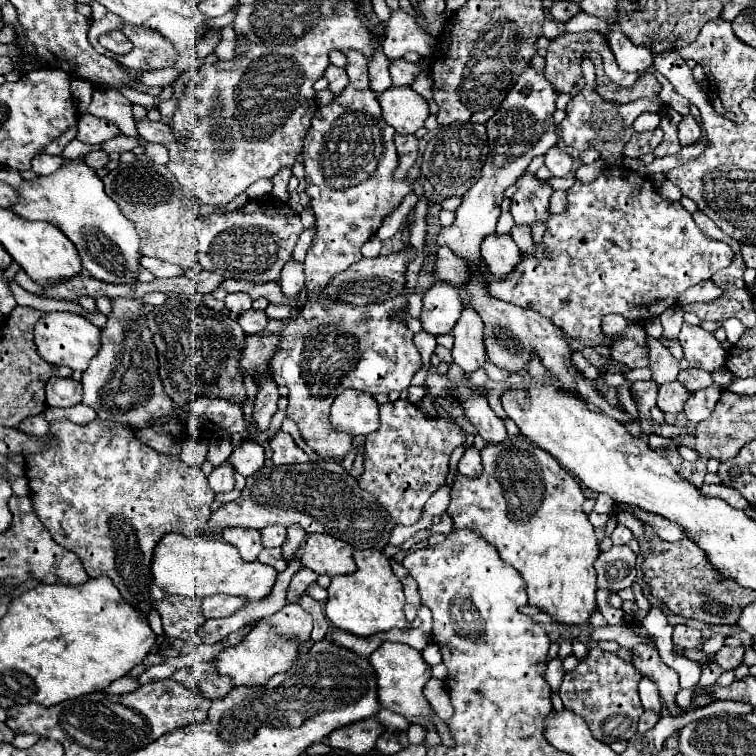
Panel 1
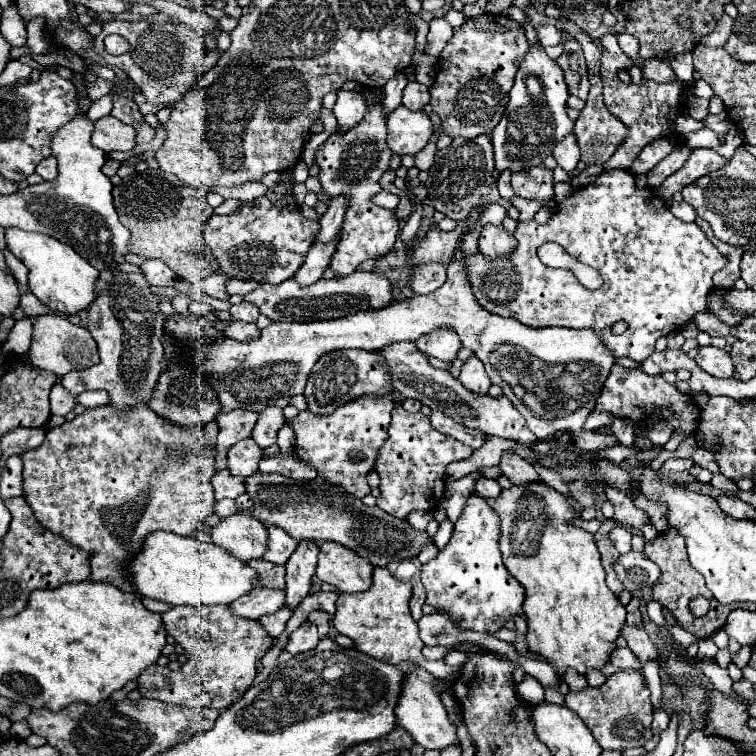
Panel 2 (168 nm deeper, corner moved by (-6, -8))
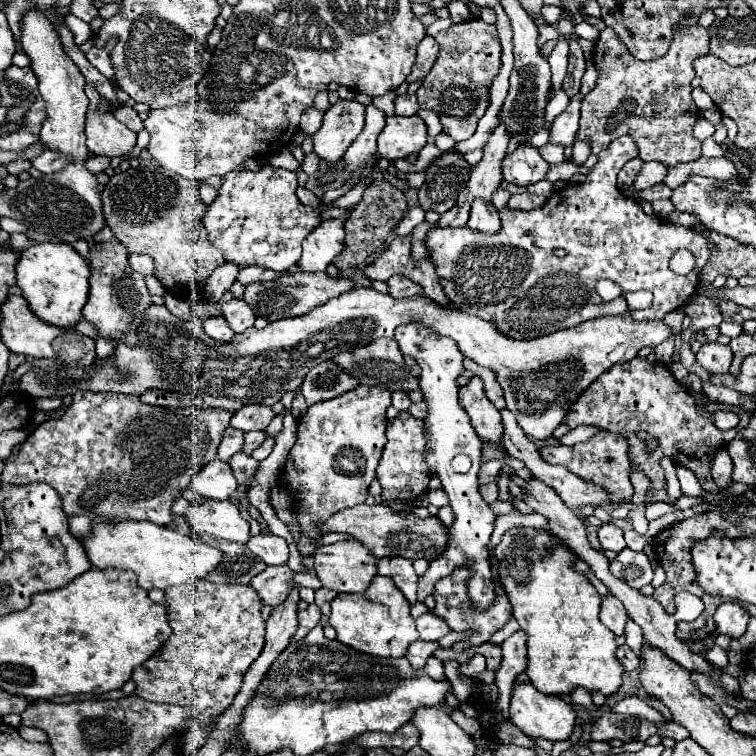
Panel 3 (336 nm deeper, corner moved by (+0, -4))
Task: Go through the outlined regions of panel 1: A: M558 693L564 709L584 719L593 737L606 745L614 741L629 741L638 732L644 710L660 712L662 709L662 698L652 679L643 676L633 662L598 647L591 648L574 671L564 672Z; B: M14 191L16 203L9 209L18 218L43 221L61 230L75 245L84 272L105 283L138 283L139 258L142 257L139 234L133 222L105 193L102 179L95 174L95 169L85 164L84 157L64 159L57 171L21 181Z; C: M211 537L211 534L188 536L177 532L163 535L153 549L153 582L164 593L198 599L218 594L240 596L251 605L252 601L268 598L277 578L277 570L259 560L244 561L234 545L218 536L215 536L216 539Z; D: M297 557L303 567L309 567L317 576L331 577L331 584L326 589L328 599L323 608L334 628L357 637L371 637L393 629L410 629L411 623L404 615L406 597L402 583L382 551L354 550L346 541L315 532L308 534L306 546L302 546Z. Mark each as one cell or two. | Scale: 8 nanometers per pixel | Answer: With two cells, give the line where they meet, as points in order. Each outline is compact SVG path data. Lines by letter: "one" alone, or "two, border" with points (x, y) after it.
A: two, border (644, 676), (637, 684), (639, 700), (644, 709)
B: one
C: one
D: two, border (354, 550), (353, 560), (356, 570), (353, 573), (337, 574), (331, 578)

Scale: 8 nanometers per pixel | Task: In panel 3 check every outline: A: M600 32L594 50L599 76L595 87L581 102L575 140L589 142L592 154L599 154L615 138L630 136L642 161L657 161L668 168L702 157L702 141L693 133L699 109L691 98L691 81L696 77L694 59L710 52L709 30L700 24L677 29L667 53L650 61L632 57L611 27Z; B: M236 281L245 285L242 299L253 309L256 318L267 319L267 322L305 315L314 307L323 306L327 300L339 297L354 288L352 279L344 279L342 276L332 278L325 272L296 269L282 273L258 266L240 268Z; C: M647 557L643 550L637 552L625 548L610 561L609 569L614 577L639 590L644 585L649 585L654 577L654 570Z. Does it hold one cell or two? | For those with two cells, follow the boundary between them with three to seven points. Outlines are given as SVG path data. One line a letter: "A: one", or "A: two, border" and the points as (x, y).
A: one
B: two, border (283, 273), (271, 280), (251, 282), (245, 286)
C: one

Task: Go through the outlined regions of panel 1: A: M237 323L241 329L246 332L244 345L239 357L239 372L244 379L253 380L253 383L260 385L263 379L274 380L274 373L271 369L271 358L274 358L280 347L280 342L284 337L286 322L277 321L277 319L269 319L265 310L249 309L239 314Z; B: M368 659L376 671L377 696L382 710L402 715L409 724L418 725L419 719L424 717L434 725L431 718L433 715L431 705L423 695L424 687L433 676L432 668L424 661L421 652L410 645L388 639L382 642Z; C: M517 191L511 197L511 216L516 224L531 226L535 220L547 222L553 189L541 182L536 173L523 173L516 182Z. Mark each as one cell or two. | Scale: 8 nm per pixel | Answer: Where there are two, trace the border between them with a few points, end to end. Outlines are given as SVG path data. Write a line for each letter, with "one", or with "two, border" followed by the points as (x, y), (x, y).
A: two, border (270, 320), (260, 331), (246, 334)
B: one
C: one

